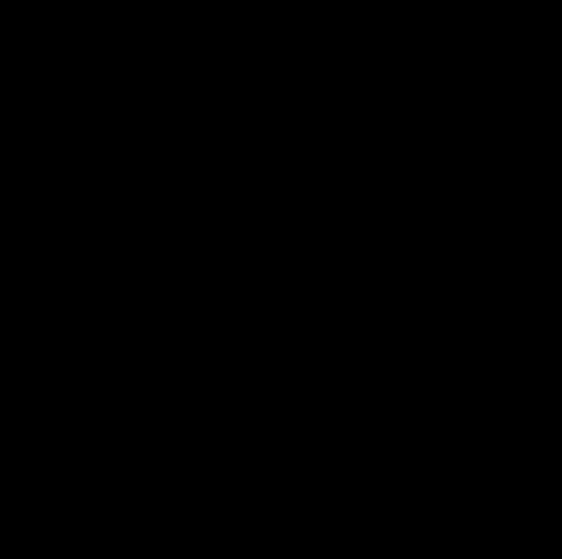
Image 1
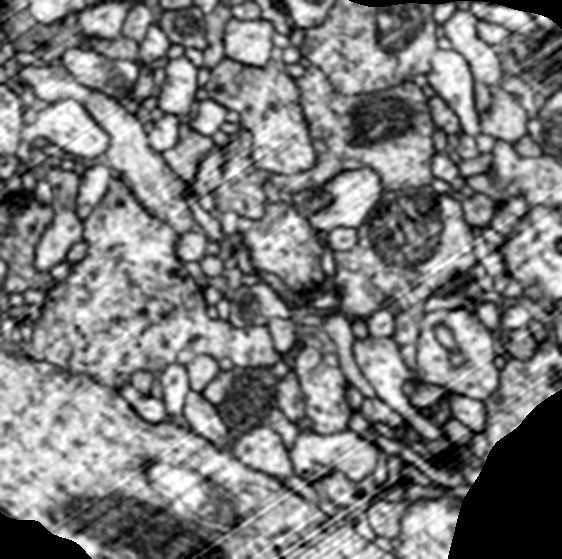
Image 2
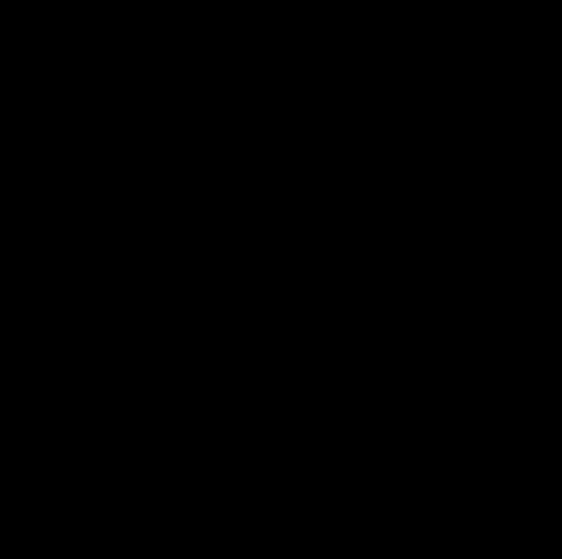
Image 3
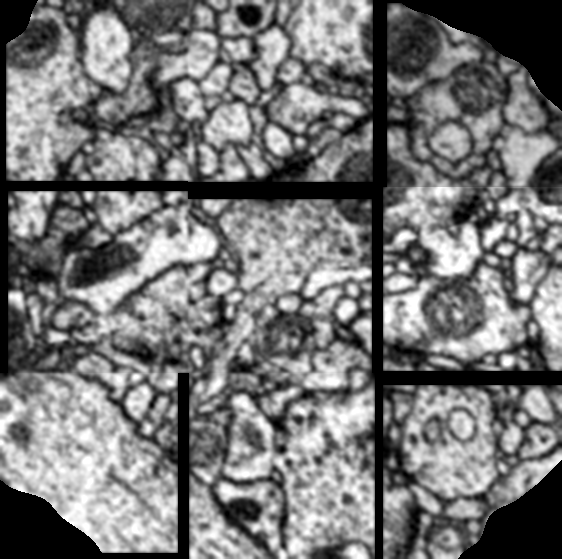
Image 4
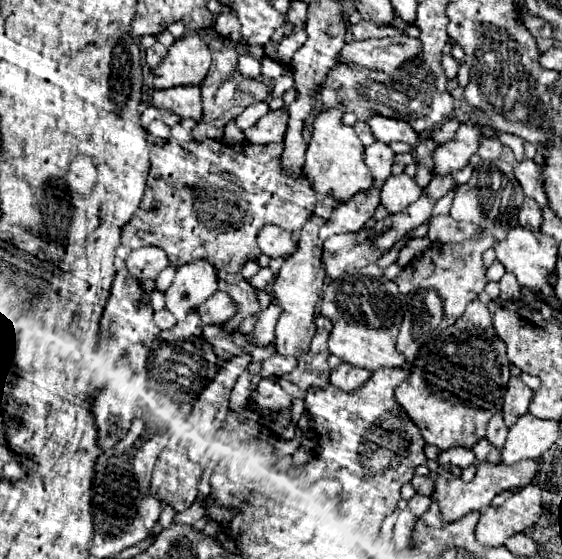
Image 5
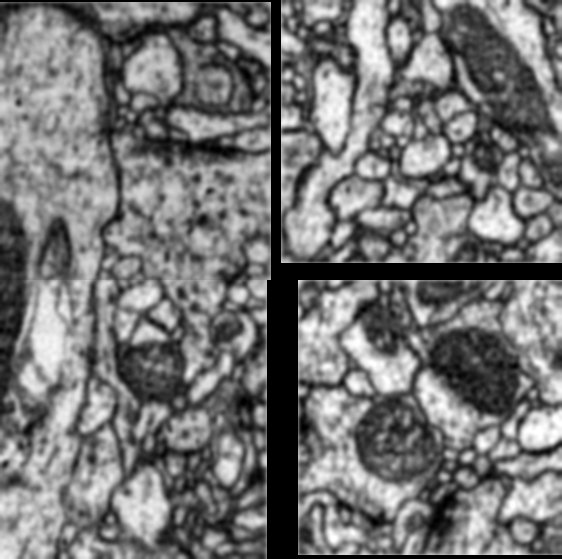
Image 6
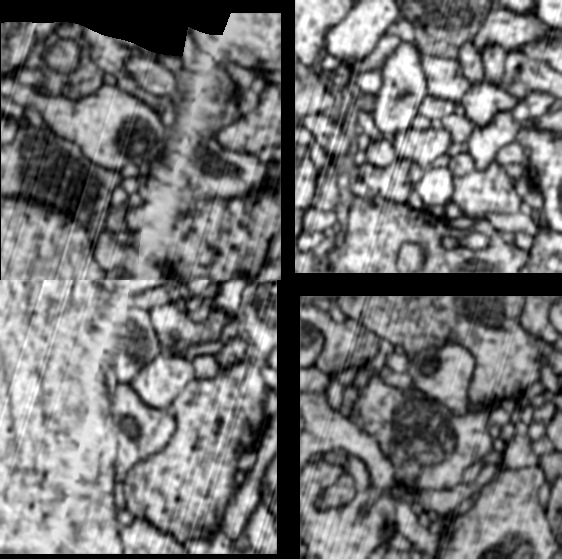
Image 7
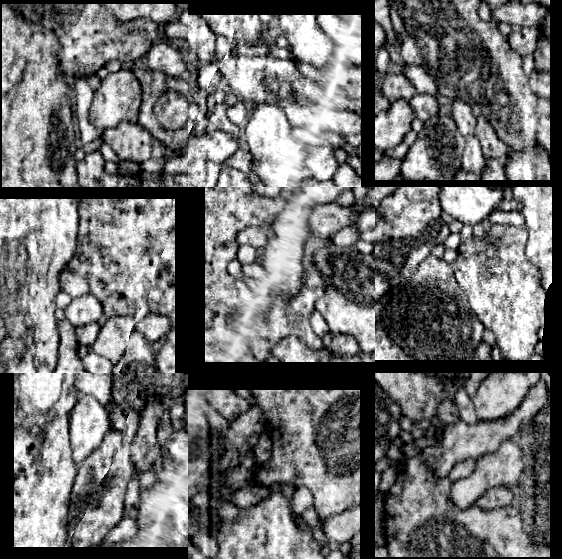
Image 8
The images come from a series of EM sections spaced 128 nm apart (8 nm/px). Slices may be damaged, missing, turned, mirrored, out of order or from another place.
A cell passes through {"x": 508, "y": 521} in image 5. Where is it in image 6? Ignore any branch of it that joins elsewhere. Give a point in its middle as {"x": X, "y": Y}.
{"x": 540, "y": 501}

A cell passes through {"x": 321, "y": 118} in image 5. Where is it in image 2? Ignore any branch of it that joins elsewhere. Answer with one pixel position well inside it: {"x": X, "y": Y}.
{"x": 68, "y": 124}

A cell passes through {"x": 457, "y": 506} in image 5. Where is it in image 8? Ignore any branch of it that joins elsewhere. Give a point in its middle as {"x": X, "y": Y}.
{"x": 461, "y": 442}

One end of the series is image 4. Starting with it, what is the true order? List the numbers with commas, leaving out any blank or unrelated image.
4, 7, 2, 6, 8, 5

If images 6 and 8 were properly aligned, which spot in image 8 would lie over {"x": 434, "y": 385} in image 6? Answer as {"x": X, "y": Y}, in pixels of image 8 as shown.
{"x": 391, "y": 343}

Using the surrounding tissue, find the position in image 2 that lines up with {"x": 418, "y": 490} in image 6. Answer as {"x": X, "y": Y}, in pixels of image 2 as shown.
{"x": 461, "y": 228}

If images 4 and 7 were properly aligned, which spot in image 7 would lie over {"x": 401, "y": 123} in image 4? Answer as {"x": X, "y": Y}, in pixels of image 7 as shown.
{"x": 537, "y": 250}

